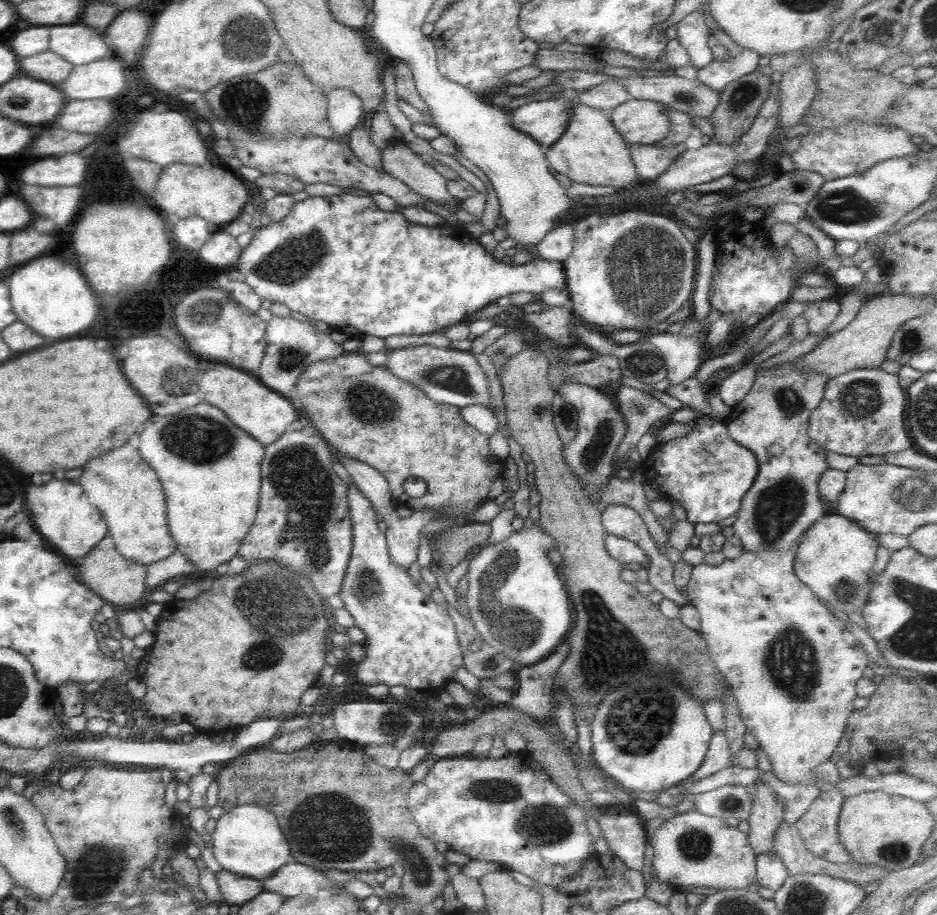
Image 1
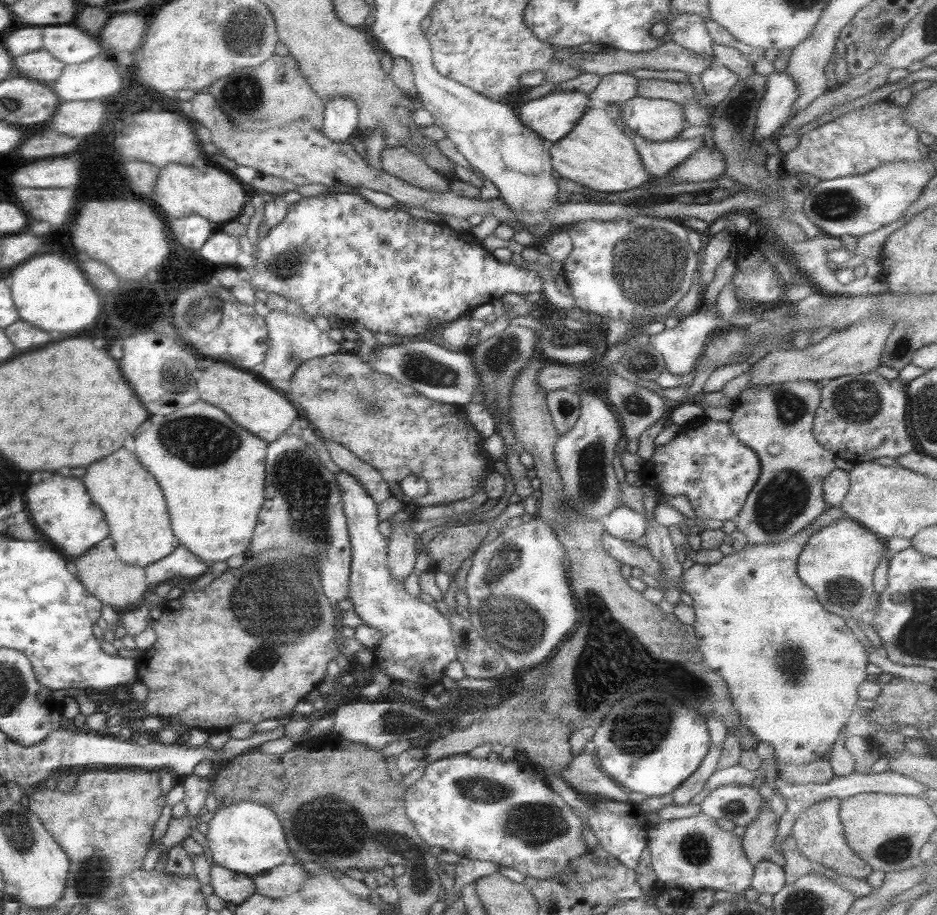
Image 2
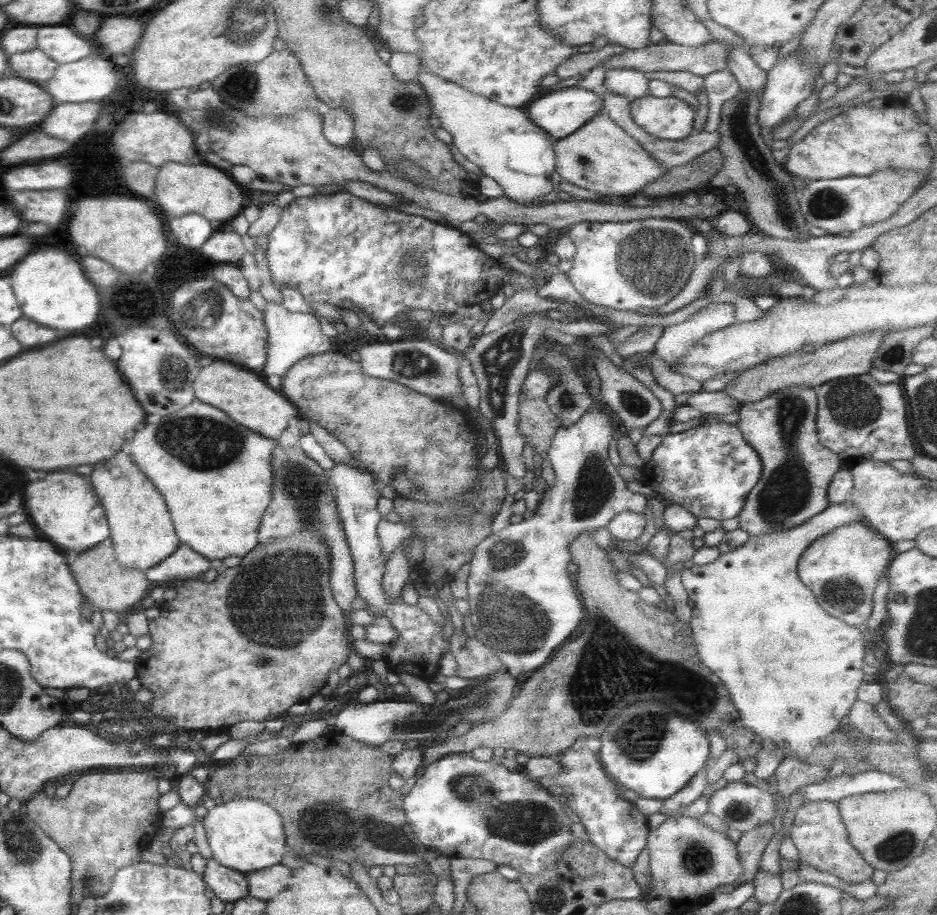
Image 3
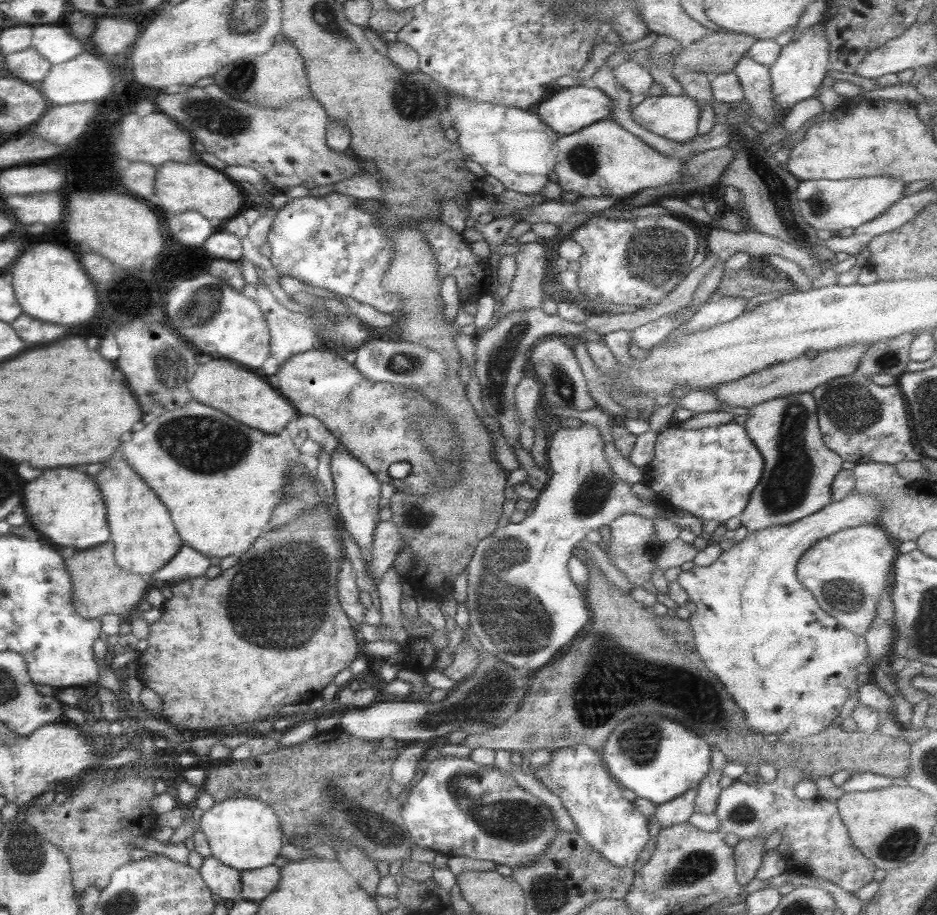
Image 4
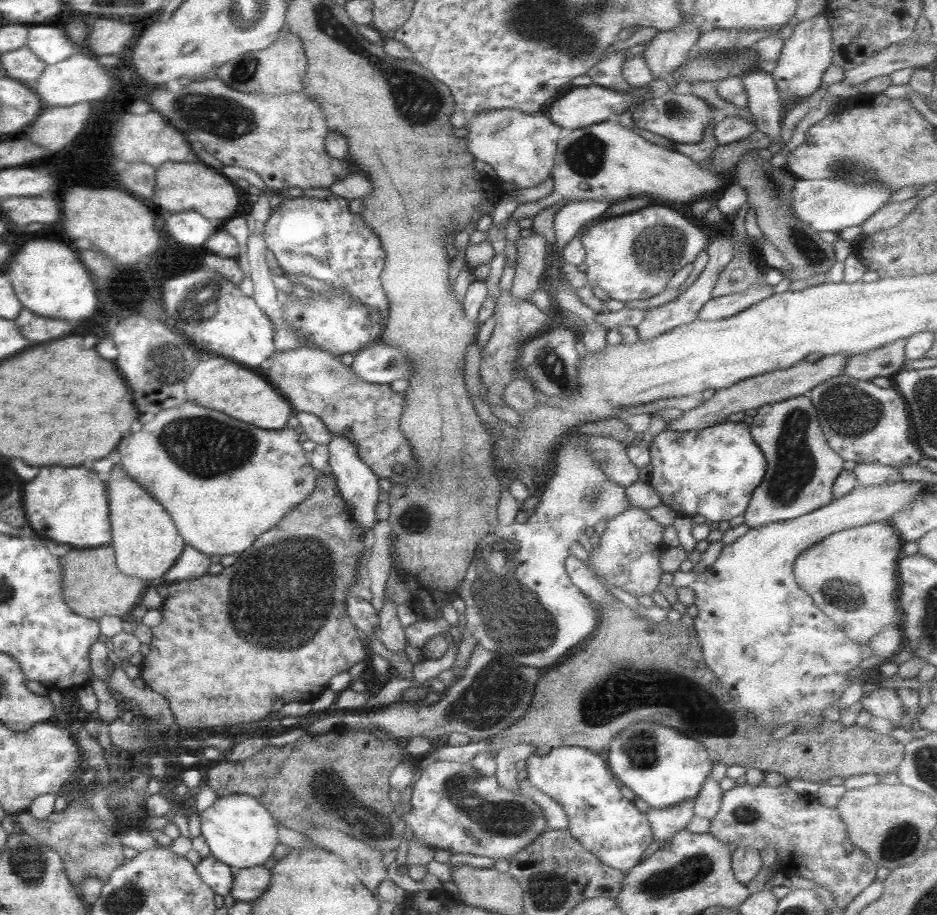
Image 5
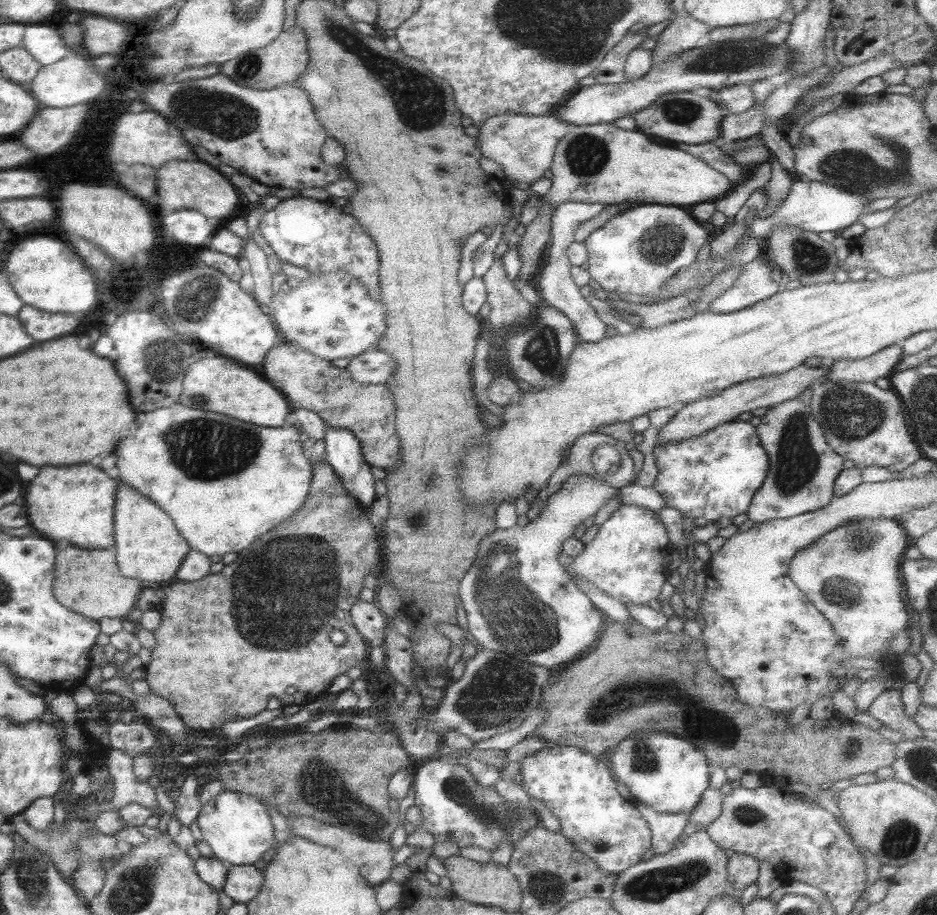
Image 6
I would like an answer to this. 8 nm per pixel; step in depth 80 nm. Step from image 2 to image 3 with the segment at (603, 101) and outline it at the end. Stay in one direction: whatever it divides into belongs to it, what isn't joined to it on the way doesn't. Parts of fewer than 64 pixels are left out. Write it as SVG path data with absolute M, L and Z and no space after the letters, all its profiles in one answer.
M630 68L607 69L603 84L611 94L625 96L630 102L647 95L650 78L646 73Z

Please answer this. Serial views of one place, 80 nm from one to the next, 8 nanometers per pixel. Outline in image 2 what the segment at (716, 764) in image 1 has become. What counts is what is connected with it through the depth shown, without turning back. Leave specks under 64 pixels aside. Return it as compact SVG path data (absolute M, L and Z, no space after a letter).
M711 744L699 766L671 793L671 805L686 805L695 794L704 789L705 781L715 770L721 746Z

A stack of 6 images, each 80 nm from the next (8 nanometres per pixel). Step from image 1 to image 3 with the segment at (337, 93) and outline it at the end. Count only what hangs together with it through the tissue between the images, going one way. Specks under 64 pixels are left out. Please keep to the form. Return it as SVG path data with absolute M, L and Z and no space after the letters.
M323 108L322 135L333 146L352 144L353 121L346 109Z

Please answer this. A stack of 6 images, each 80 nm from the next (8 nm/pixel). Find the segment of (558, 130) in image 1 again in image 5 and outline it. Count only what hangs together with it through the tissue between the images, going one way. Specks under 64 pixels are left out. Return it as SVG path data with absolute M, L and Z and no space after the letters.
M587 85L582 87L570 87L559 99L553 100L544 108L543 114L553 124L561 127L563 130L578 129L584 126L591 126L598 122L614 120L624 113L627 108L635 109L637 103L642 102L642 98L637 98L635 94L619 94L619 91L611 90L602 86Z

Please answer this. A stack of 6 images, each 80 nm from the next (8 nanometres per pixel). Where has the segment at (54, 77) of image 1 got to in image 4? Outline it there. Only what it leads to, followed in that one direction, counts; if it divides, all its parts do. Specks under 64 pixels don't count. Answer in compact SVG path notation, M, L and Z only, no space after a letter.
M27 48L3 57L3 72L30 85L38 84L47 74L49 64L35 50Z

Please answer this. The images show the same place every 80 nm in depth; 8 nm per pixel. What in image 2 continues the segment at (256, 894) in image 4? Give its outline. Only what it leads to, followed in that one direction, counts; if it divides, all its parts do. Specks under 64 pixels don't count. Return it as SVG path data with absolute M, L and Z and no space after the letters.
M296 864L272 866L261 874L253 875L254 893L267 898L279 898L299 890L304 883L306 871Z

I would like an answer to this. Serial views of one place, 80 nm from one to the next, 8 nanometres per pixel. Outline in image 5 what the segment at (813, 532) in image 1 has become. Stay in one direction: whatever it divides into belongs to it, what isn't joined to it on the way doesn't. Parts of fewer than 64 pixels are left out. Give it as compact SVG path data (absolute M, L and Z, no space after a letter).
M883 521L846 528L820 538L819 542L796 556L792 566L793 579L797 586L812 598L813 604L830 618L851 642L868 646L869 640L875 634L891 626L897 629L900 624L902 614L896 603L896 566L901 557L899 546L902 544L898 534Z

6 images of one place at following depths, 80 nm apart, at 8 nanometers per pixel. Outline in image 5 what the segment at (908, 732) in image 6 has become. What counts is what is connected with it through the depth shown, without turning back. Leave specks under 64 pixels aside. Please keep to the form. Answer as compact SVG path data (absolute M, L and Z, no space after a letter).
M877 688L871 692L865 692L861 696L860 703L862 709L866 710L871 717L886 718L892 723L893 728L900 727L904 710L893 689Z

